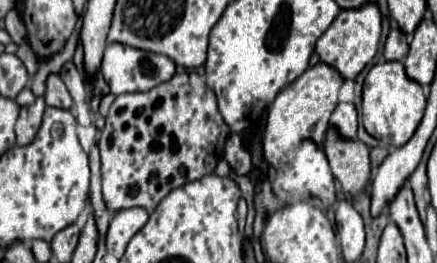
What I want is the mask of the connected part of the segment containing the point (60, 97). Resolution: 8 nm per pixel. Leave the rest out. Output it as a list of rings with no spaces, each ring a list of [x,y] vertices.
[[[51,74],[51,76],[47,78],[45,102],[47,102],[47,106],[61,108],[61,110],[71,110],[71,108],[73,108],[71,94],[69,94],[69,90],[65,88],[63,80],[61,80],[57,74]]]

